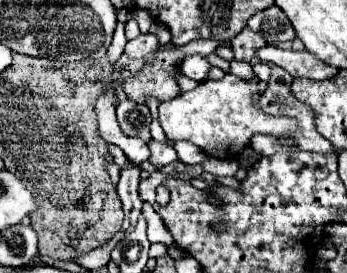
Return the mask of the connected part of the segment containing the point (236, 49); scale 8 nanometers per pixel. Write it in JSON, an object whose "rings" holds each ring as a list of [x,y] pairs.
{"rings":[[[245,27],[237,37],[231,39],[231,49],[235,53],[235,59],[247,61],[247,63],[255,57],[257,47],[263,47],[263,45],[265,45],[265,41],[257,33],[253,33],[249,27]]]}

